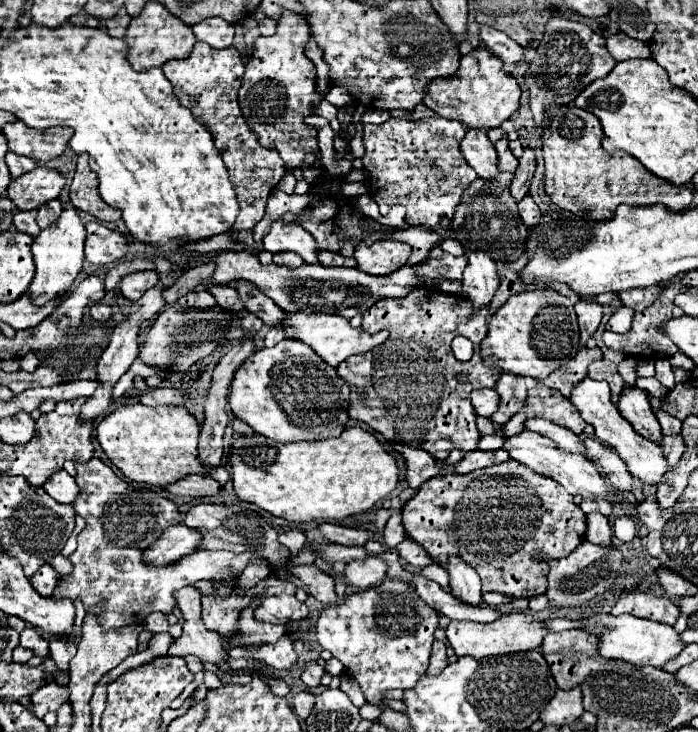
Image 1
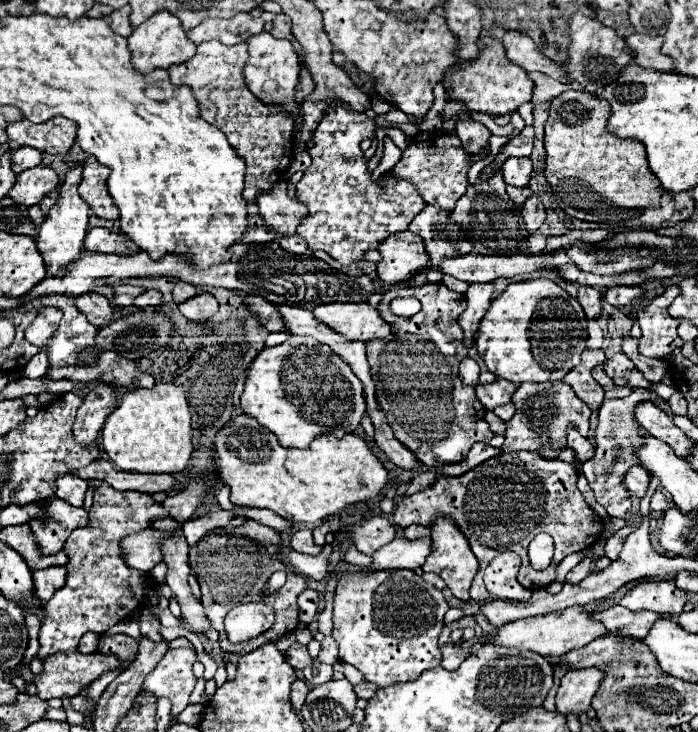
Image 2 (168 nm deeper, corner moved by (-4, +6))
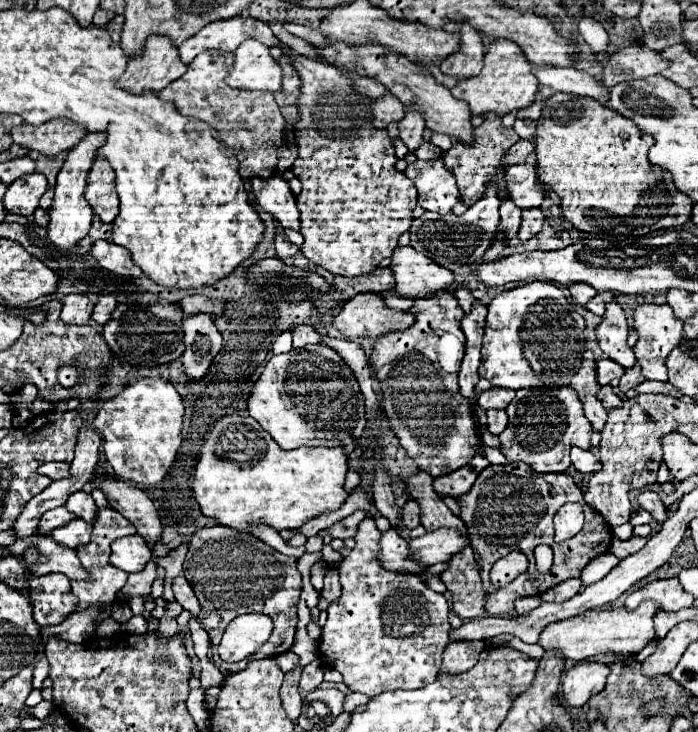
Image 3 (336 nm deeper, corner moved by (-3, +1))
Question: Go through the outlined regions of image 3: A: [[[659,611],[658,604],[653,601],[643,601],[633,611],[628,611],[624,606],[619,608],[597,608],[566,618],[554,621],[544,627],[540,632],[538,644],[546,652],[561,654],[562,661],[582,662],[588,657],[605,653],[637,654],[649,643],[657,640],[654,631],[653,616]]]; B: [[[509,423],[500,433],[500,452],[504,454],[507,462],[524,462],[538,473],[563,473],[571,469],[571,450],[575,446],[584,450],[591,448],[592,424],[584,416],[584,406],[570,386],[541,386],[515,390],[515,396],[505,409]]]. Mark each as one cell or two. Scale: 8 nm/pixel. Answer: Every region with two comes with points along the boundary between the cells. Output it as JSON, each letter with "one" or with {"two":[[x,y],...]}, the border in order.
{"A":"one","B":"one"}

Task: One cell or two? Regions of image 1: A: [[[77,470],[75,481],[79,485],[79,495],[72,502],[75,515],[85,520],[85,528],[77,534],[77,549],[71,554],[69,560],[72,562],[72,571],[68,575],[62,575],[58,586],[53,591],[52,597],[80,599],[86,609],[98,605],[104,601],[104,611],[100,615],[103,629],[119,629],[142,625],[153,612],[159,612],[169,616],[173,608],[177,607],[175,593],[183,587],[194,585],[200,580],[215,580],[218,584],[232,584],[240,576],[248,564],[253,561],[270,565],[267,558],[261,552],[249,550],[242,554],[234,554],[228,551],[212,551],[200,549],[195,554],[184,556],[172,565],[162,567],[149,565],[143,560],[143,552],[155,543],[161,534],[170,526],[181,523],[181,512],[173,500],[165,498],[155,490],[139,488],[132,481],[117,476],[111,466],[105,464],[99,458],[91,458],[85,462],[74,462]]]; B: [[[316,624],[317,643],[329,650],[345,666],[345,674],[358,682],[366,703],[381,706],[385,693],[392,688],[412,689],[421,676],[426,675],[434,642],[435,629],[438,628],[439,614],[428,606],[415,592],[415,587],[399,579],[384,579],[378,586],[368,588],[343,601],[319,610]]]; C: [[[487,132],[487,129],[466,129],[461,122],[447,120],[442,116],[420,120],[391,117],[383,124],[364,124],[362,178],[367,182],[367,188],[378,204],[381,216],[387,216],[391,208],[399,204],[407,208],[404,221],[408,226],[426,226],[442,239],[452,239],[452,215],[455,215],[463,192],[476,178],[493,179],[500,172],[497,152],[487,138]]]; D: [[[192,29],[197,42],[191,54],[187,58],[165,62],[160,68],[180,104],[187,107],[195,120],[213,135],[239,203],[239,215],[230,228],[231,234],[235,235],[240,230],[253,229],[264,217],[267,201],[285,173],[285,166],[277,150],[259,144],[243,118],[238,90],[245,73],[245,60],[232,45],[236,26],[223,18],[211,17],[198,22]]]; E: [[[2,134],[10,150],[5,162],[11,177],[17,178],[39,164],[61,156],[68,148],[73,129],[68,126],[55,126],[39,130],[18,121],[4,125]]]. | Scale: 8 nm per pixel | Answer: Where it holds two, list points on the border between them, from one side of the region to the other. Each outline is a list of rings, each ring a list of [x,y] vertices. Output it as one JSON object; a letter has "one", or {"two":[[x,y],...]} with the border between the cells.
{"A":"one","B":"one","C":{"two":[[466,129],[459,143],[459,148],[464,159],[478,176]]},"D":{"two":[[197,41],[204,41],[216,49],[231,45]]},"E":{"two":[[10,151],[26,155],[39,163]]}}

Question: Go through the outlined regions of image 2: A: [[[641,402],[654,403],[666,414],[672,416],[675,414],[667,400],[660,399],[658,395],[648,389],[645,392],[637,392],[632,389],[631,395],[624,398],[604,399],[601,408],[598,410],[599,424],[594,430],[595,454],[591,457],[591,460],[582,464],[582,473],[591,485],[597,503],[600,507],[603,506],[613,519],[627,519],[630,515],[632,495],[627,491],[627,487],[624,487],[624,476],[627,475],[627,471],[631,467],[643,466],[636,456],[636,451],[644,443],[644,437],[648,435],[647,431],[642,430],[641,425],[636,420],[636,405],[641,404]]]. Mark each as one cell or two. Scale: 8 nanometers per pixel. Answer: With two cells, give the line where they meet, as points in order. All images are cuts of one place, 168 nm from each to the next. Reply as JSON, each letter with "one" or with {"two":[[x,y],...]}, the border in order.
{"A":"one"}

